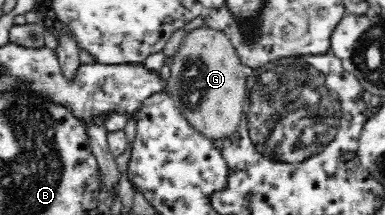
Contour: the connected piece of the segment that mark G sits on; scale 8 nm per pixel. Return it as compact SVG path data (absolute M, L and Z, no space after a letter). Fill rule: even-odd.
M197 27L185 34L170 64L164 92L176 104L187 122L204 137L213 141L235 135L245 117L245 98L250 84L243 73L245 65L224 31Z

